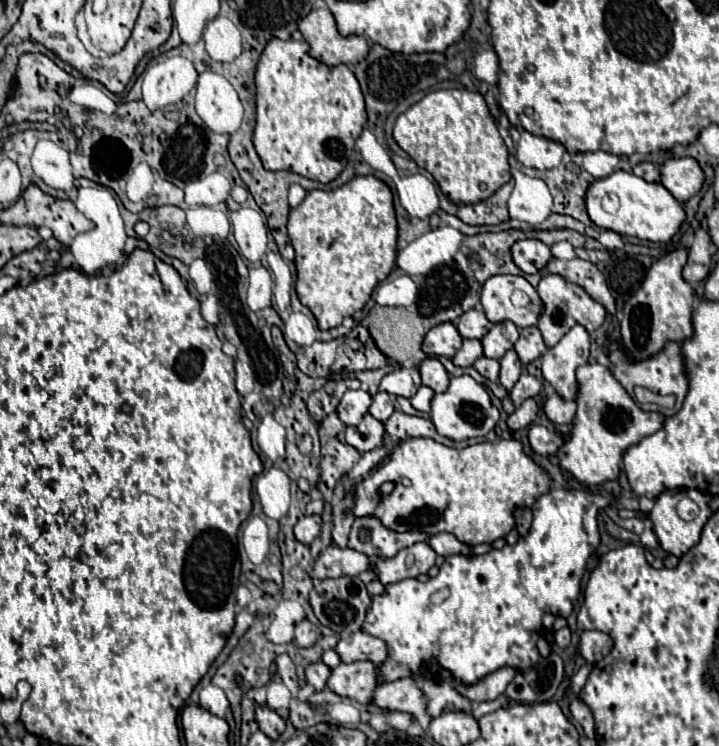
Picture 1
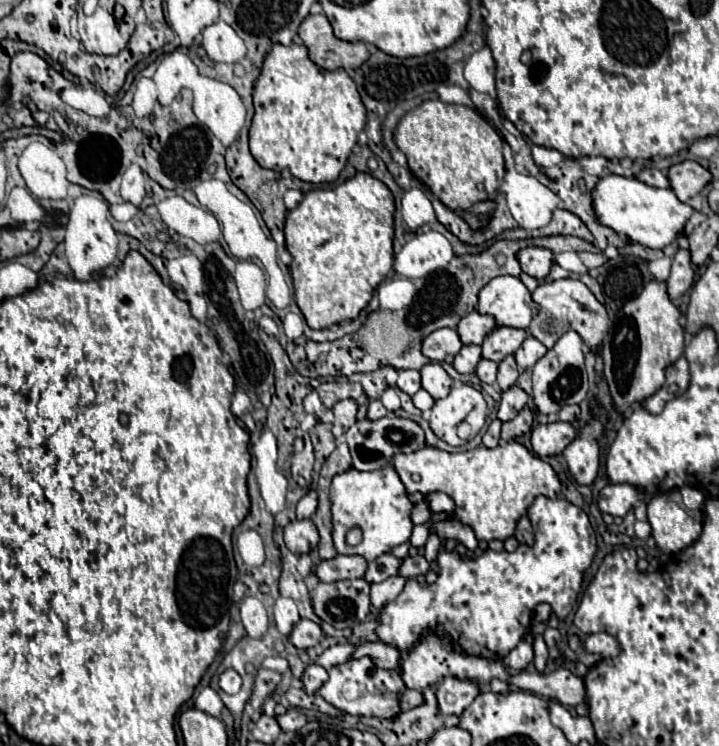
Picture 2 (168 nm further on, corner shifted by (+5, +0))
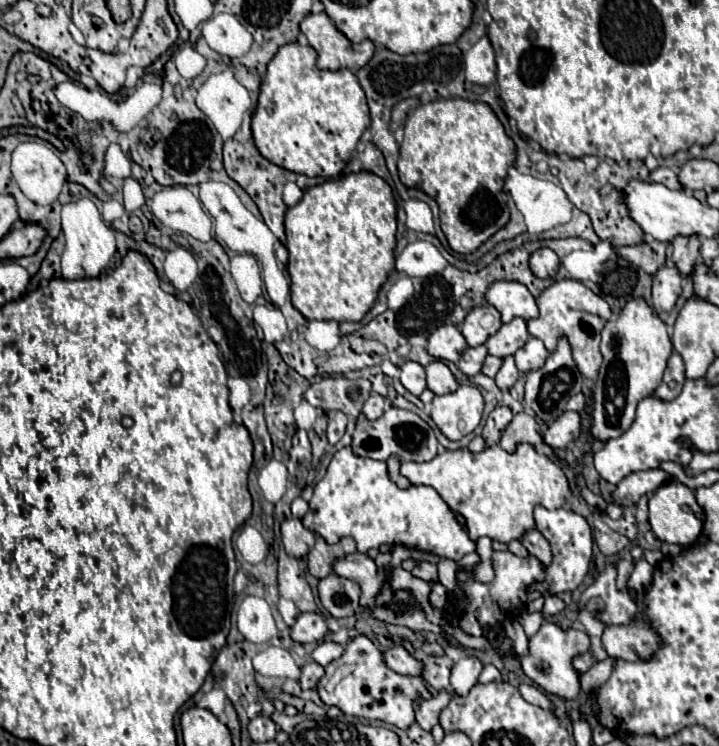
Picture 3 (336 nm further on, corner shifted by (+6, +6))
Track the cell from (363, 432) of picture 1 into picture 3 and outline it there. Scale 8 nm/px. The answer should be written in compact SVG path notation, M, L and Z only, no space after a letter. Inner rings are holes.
M402 408L386 410L378 420L362 420L356 424L352 436L352 450L358 456L368 456L374 460L388 460L388 456L396 454L402 462L428 462L436 456L438 440L434 430L414 412Z

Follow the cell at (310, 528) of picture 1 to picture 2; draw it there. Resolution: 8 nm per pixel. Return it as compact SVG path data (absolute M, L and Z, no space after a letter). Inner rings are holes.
M295 520L285 526L285 544L293 554L311 552L319 542L319 532L313 520Z

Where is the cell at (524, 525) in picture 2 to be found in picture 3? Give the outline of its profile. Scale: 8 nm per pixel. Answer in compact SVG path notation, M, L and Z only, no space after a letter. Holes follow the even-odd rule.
M530 530L530 532L524 536L522 544L524 544L526 550L530 552L530 556L534 556L534 558L538 558L538 560L542 562L542 566L548 566L548 564L552 562L550 544L548 544L548 540L546 540L538 530Z

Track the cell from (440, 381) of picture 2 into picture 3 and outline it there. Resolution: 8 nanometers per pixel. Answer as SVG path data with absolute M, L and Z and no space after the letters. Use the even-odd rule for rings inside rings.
M434 360L426 366L426 382L434 394L450 394L450 392L456 392L458 388L454 374L440 360Z

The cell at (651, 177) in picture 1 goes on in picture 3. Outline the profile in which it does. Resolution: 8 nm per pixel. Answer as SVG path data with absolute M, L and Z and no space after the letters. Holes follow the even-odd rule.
M656 168L654 172L650 172L650 180L660 182L670 190L682 190L682 184L678 182L678 174L672 168Z

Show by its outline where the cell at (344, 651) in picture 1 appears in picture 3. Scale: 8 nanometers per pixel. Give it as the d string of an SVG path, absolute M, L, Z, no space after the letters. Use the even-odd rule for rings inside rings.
M394 646L384 654L384 660L388 664L388 668L392 668L398 674L404 676L420 676L424 670L424 664L420 660L416 660L404 646Z

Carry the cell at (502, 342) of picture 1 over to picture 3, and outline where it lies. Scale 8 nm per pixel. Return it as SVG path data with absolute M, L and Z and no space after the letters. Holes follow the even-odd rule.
M514 318L512 322L502 324L502 328L486 340L486 348L488 348L488 354L506 358L506 356L512 356L518 348L522 348L528 338L530 334L528 334L526 322L522 318Z

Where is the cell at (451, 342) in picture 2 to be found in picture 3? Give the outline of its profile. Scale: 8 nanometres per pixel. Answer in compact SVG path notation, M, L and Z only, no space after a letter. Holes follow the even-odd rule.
M444 324L440 326L436 332L430 334L428 338L428 354L440 360L450 360L450 362L458 362L460 354L468 348L464 336L460 334L458 326L454 324Z

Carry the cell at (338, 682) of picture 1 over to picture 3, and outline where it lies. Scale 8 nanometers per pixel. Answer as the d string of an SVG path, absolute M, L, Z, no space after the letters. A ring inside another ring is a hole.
M366 636L352 638L344 654L326 666L326 674L318 684L318 694L326 706L336 706L344 714L382 720L398 728L408 728L414 722L414 702L418 698L432 698L422 678L392 672L384 662L384 654Z

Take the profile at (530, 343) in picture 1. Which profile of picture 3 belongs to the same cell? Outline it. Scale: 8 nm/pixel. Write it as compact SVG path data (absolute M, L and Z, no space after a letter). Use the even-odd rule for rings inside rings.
M534 336L524 344L524 348L520 348L516 354L516 366L522 374L528 374L532 370L538 370L544 366L546 358L548 358L548 350L544 348L544 344L540 344L540 340L536 340Z

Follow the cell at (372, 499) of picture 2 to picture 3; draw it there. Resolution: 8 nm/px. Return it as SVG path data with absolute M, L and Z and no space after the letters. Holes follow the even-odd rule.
M350 446L336 450L326 476L314 486L314 496L308 504L310 508L302 518L302 524L320 534L328 544L336 544L340 538L350 536L354 538L358 552L368 552L382 544L402 544L454 562L476 550L476 544L468 538L434 488L410 486L400 490L388 478L386 462L356 456Z

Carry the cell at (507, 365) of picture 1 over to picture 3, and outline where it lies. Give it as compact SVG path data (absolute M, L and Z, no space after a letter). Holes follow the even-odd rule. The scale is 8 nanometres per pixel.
M512 356L504 358L504 364L502 364L502 368L498 370L498 374L496 374L496 384L498 384L498 388L500 388L500 390L508 390L508 388L512 388L512 386L516 384L518 378L520 378L520 372L518 372L518 368L516 368L516 364L514 364L514 358L512 358Z

